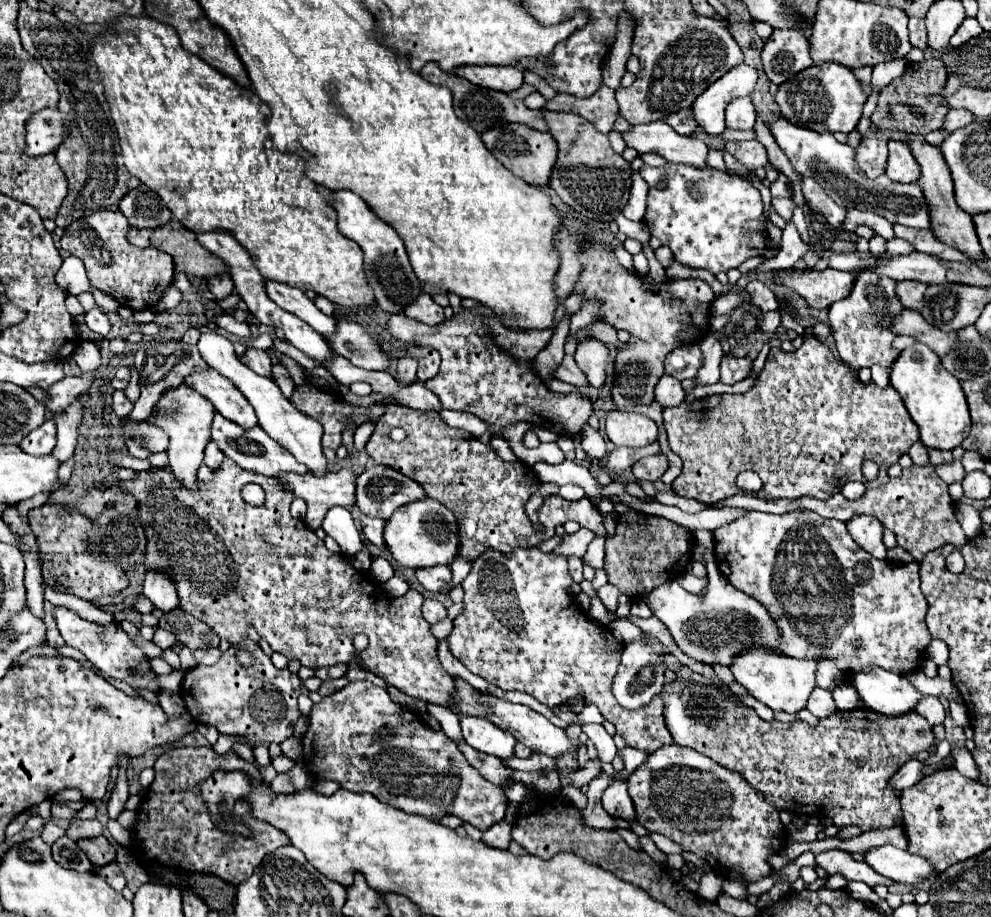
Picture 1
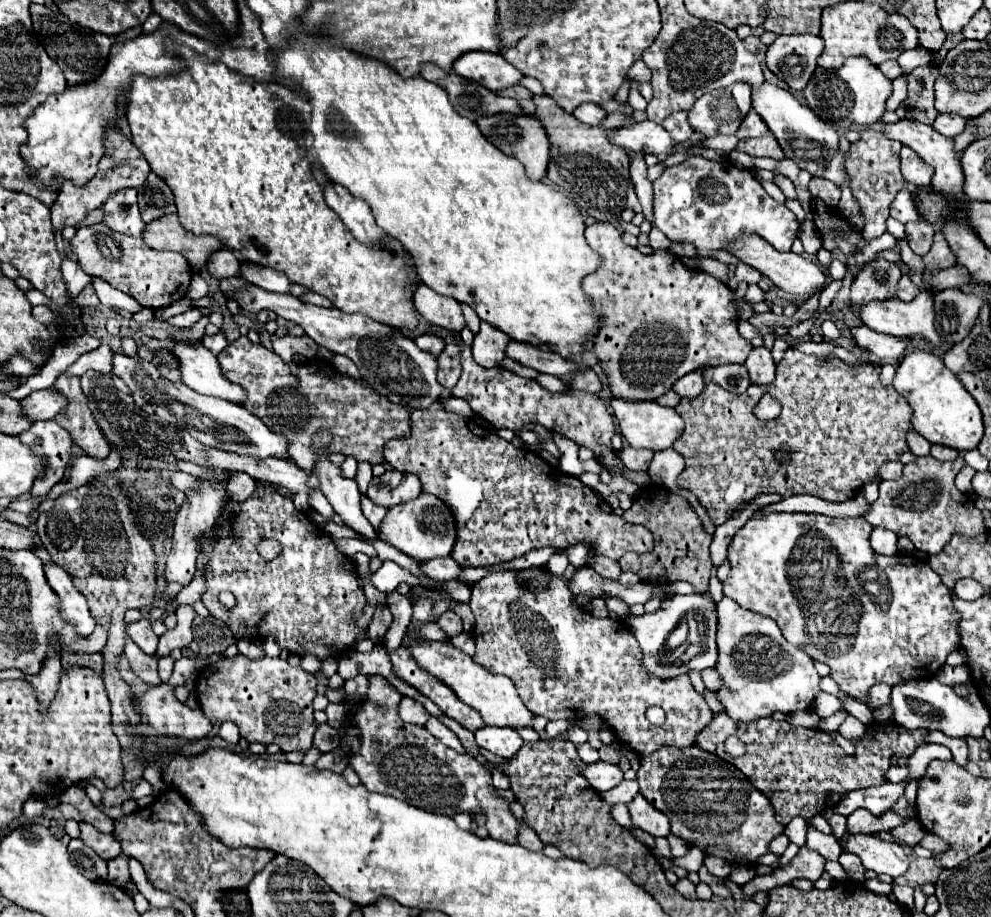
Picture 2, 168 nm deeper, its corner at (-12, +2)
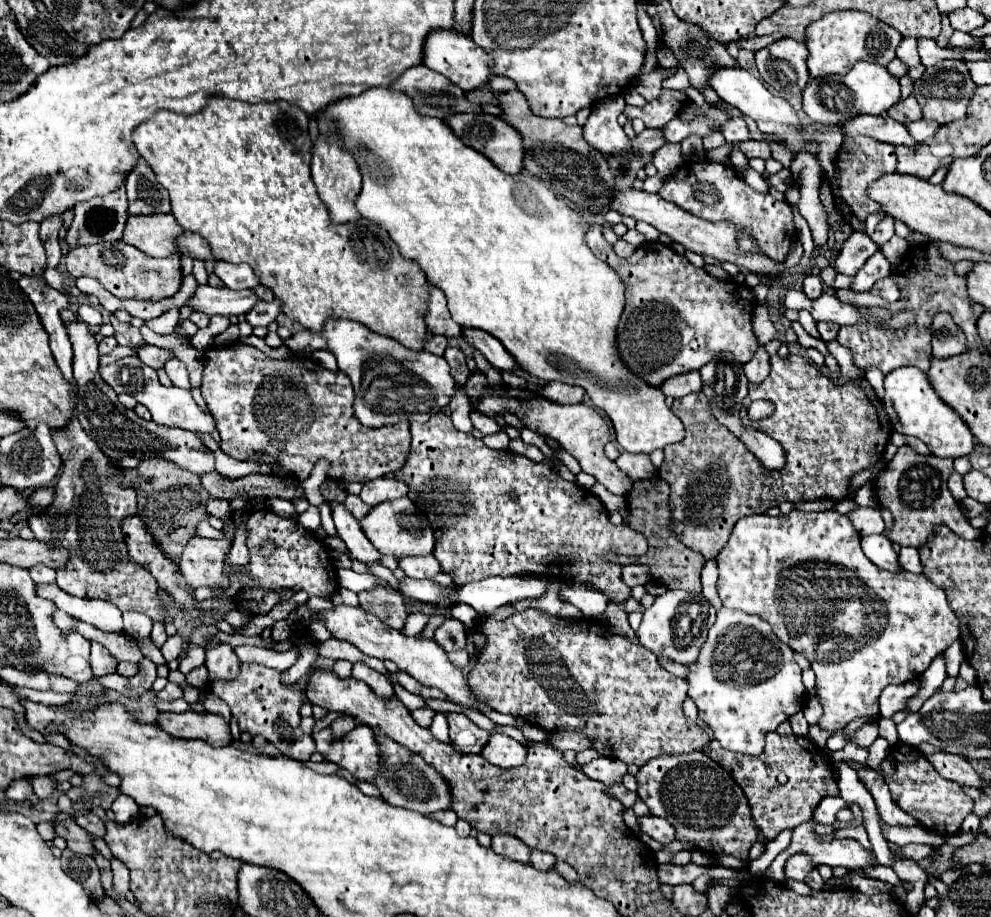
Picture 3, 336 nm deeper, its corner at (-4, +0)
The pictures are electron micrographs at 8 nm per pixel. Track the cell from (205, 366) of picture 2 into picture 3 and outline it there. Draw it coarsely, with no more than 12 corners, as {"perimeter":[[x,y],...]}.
{"perimeter":[[169,358],[165,372],[177,388],[191,388],[187,368]]}

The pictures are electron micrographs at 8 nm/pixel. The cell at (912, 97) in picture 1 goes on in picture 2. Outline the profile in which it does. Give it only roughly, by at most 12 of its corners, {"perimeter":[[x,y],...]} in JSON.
{"perimeter":[[937,66],[909,74],[909,96],[897,116],[933,124]]}

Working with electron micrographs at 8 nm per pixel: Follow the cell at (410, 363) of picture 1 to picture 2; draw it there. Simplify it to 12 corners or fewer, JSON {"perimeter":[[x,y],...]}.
{"perimeter":[[435,334],[415,338],[415,344],[431,354],[441,354],[443,338]]}

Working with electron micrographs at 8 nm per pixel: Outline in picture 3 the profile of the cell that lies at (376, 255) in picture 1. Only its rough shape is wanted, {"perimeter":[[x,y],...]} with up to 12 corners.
{"perimeter":[[319,136],[311,176],[335,224],[361,218],[361,174]]}

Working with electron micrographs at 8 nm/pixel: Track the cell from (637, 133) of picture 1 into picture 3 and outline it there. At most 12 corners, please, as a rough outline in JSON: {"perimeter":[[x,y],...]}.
{"perimeter":[[595,104],[583,136],[607,156],[633,152],[611,106]]}

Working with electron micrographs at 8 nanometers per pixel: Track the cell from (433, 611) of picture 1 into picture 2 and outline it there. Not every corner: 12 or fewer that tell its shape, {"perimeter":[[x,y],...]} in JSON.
{"perimeter":[[447,610],[439,620],[439,628],[449,638],[463,632],[461,618]]}

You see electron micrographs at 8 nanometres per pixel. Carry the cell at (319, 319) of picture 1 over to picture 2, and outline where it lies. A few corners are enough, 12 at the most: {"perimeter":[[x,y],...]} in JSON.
{"perimeter":[[241,264],[237,276],[269,292],[287,294],[287,276],[275,268]]}

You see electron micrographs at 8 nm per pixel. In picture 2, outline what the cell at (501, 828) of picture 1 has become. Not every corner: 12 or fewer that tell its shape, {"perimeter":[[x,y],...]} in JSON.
{"perimeter":[[521,824],[519,844],[523,848],[541,850],[545,844],[539,842],[529,826]]}

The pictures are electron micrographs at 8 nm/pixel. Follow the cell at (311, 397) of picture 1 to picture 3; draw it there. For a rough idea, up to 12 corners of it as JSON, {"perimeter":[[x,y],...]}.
{"perimeter":[[211,346],[221,450],[295,480],[391,476],[409,422],[369,428],[345,372]]}

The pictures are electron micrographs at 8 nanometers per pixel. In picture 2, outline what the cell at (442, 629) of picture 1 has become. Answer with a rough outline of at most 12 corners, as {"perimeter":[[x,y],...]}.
{"perimeter":[[437,624],[421,626],[421,638],[447,640],[447,634]]}

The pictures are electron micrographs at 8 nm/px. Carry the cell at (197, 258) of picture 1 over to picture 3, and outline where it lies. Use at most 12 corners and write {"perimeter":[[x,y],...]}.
{"perimeter":[[173,214],[129,216],[123,240],[147,256],[179,254]]}

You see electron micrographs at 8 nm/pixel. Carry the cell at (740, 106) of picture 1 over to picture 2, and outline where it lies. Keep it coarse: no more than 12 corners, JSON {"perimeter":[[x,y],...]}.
{"perimeter":[[751,110],[737,130],[737,138],[757,138],[769,128]]}

